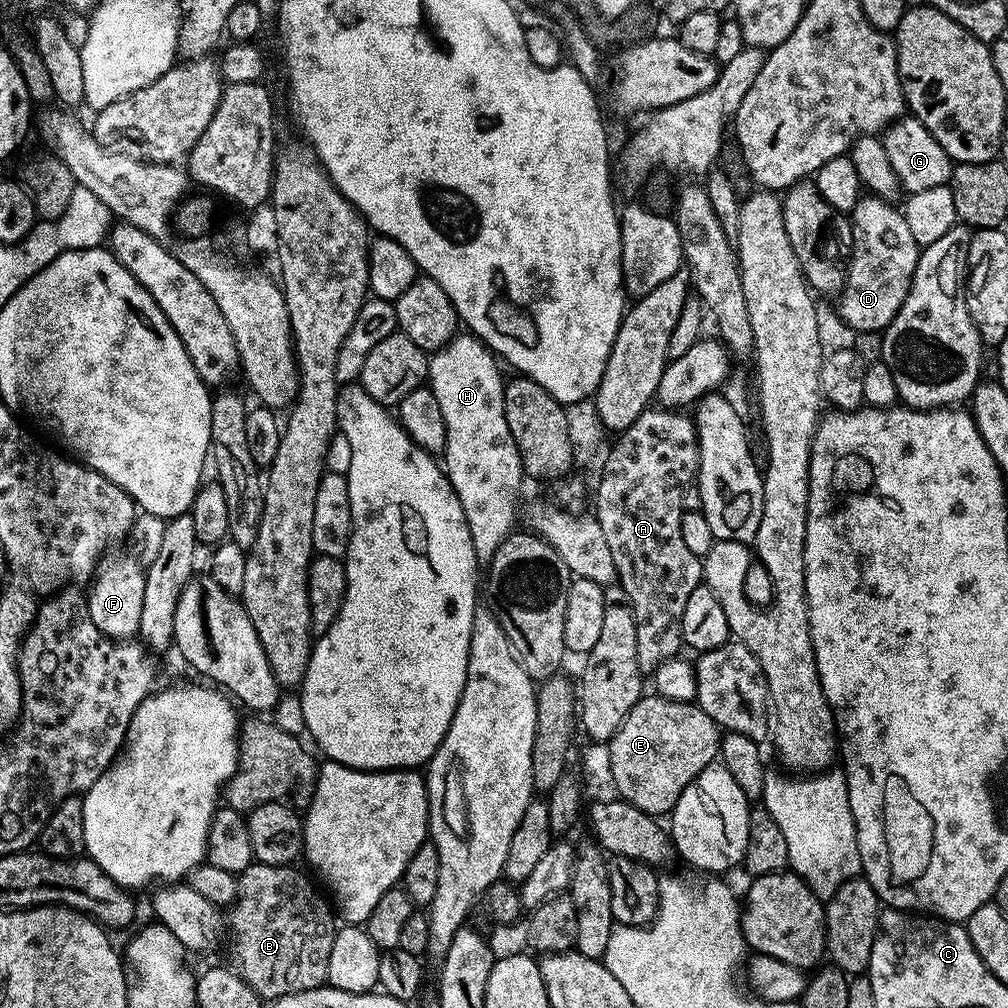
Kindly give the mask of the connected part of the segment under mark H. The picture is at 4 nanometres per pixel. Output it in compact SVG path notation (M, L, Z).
M457 334L440 351L431 353L428 361L427 383L434 398L438 398L438 406L442 406L442 418L446 418L446 446L442 453L442 467L458 494L458 502L462 502L466 526L470 526L470 538L474 542L476 559L484 566L492 563L498 548L517 527L516 511L520 508L520 483L526 480L514 434L510 434L510 426L506 426L506 376L500 373L500 368L502 369L501 361L492 349L471 334Z

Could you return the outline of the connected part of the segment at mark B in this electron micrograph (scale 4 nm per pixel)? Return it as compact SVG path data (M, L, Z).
M253 862L246 871L239 873L236 902L230 908L230 928L231 931L232 928L236 931L230 964L259 994L261 1001L271 1002L283 996L298 994L302 990L322 988L328 984L330 950L334 947L338 920L334 915L333 905L325 897L325 901L320 897L321 889L317 888L296 869L296 866L287 864Z

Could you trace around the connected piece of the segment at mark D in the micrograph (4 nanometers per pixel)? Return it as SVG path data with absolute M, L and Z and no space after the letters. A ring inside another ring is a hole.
M871 194L861 195L852 207L852 251L847 265L848 278L838 293L840 316L852 327L853 333L880 332L898 314L914 270L918 266L921 245L914 242L910 226L906 226L903 211L895 203Z

